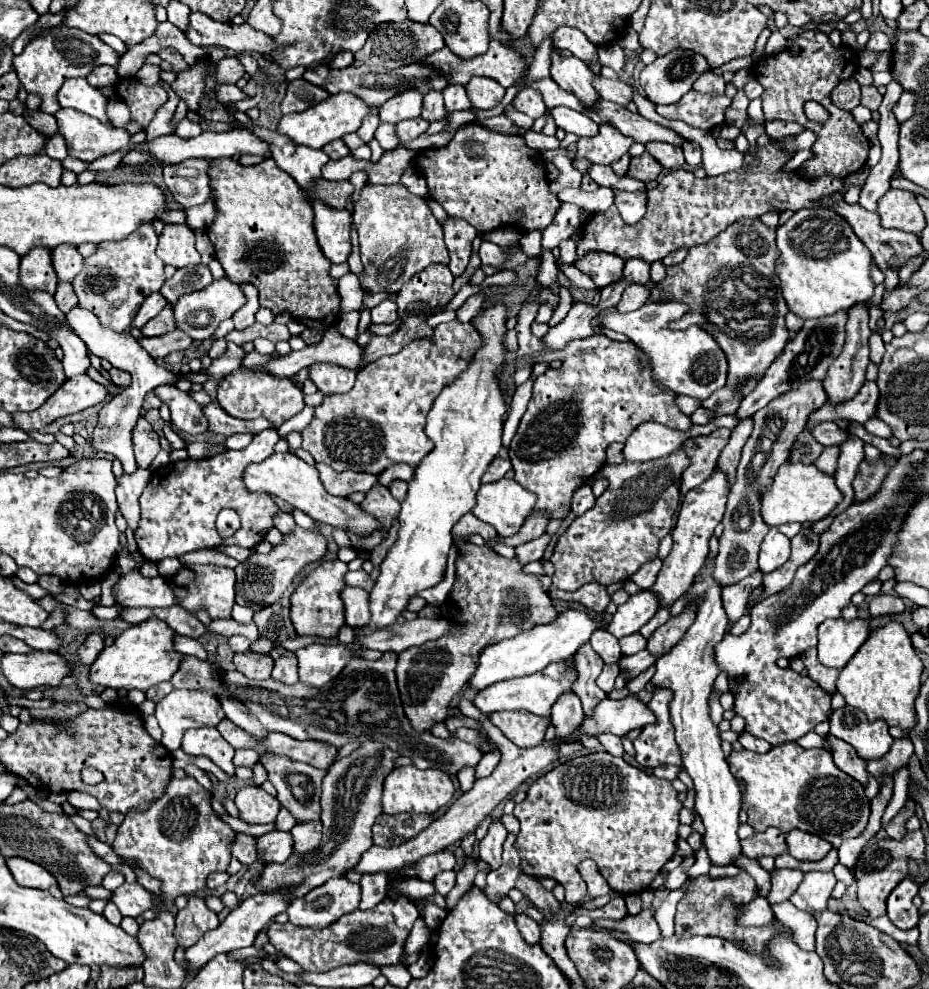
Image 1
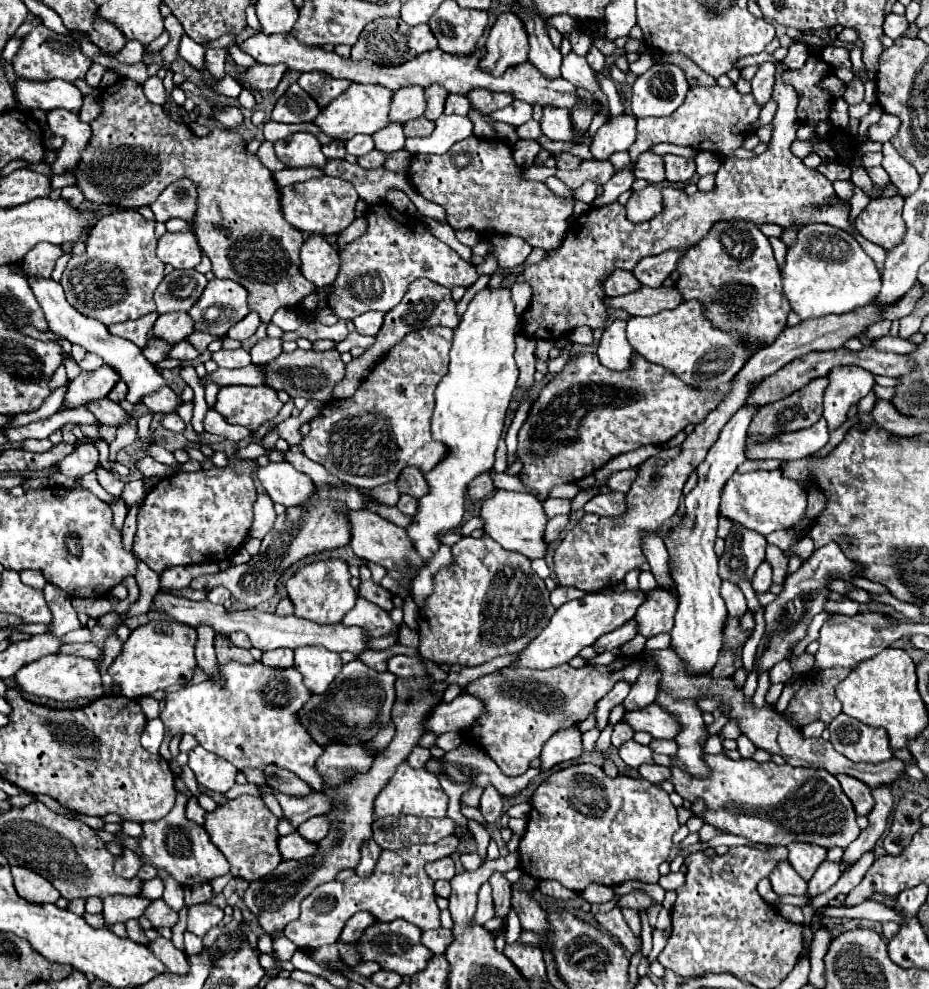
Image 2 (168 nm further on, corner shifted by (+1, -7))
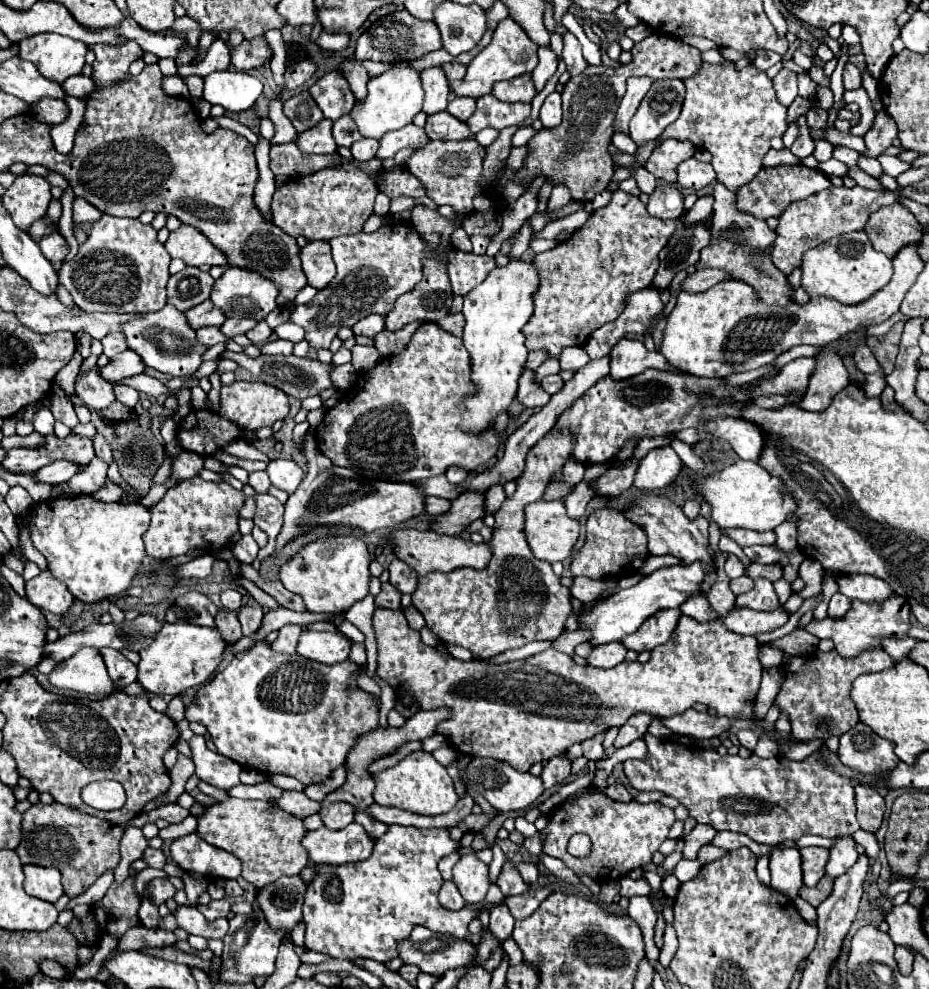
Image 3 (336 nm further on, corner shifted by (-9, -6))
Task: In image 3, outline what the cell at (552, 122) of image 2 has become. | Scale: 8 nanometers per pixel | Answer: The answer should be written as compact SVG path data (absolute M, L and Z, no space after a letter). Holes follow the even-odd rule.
M550 93L546 97L546 101L542 103L540 107L540 121L546 129L552 129L552 127L558 127L560 121L562 121L562 105L560 105L560 93Z

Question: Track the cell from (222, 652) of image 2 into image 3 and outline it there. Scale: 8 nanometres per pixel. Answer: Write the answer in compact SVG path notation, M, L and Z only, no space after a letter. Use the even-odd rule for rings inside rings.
M218 609L218 617L216 619L216 627L218 631L222 633L222 637L228 641L228 643L236 643L240 639L240 621L236 617L234 611L228 611L228 609Z

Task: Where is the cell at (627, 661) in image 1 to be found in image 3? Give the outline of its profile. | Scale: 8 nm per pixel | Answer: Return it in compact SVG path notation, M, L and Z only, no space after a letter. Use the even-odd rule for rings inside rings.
M598 733L596 737L586 739L586 741L582 743L582 755L584 755L588 761L598 761L598 759L604 757L602 739L604 739L604 733Z

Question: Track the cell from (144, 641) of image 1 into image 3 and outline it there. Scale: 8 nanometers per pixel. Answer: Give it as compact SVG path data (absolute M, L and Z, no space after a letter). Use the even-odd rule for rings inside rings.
M190 623L164 625L158 633L158 639L148 649L140 651L142 661L138 663L138 681L154 695L176 697L178 693L198 687L212 677L212 673L222 663L226 645L228 643L214 627L198 627Z

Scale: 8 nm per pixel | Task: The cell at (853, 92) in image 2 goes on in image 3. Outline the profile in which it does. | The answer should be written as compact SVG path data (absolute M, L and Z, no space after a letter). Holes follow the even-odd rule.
M846 63L846 67L844 67L844 87L846 89L858 89L858 87L862 87L860 71L852 63Z

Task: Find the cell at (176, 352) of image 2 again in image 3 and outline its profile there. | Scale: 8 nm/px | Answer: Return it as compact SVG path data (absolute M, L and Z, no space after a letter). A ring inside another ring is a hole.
M202 327L202 329L196 329L196 335L198 335L198 341L212 347L216 343L226 343L230 341L222 331L220 327Z

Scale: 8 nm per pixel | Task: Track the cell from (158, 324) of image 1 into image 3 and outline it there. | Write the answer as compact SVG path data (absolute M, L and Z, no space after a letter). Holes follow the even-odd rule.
M208 299L206 303L200 303L200 305L192 307L190 311L186 311L186 319L194 329L200 329L206 325L220 327L226 321L226 315Z

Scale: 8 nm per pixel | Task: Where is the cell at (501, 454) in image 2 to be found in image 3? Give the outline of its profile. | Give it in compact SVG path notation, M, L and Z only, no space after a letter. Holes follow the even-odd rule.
M494 485L492 489L486 491L486 501L484 501L484 511L486 513L494 513L502 501L506 499L506 493L504 493L504 487L502 485Z

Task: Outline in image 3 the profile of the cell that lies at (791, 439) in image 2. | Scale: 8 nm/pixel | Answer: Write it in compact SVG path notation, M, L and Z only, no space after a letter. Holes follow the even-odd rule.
M716 417L706 423L706 433L714 439L726 441L740 459L756 461L764 449L766 435L754 423L736 417Z

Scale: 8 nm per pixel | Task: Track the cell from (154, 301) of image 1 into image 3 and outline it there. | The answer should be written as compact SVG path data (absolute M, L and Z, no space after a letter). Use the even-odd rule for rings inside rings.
M110 333L110 335L106 335L106 337L102 339L102 345L104 345L104 355L106 355L108 359L112 359L114 355L122 353L124 349L128 349L122 333Z

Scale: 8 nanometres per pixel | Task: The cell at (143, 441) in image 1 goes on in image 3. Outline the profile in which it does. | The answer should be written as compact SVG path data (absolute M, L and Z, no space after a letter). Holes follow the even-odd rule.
M94 367L76 377L76 395L84 401L88 409L104 409L116 399L110 385L112 383L100 377L100 369Z

